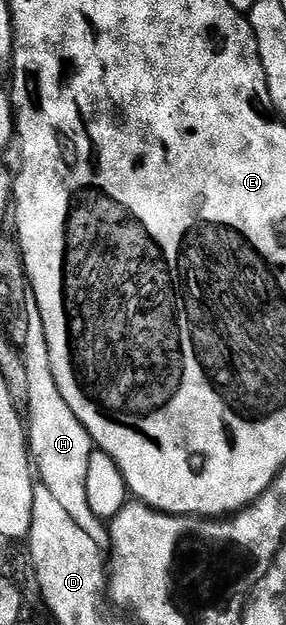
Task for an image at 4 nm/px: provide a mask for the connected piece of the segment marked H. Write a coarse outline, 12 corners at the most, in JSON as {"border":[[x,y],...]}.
{"border":[[26,301],[26,434],[39,482],[98,549],[90,509],[94,444],[62,401],[38,301]]}

